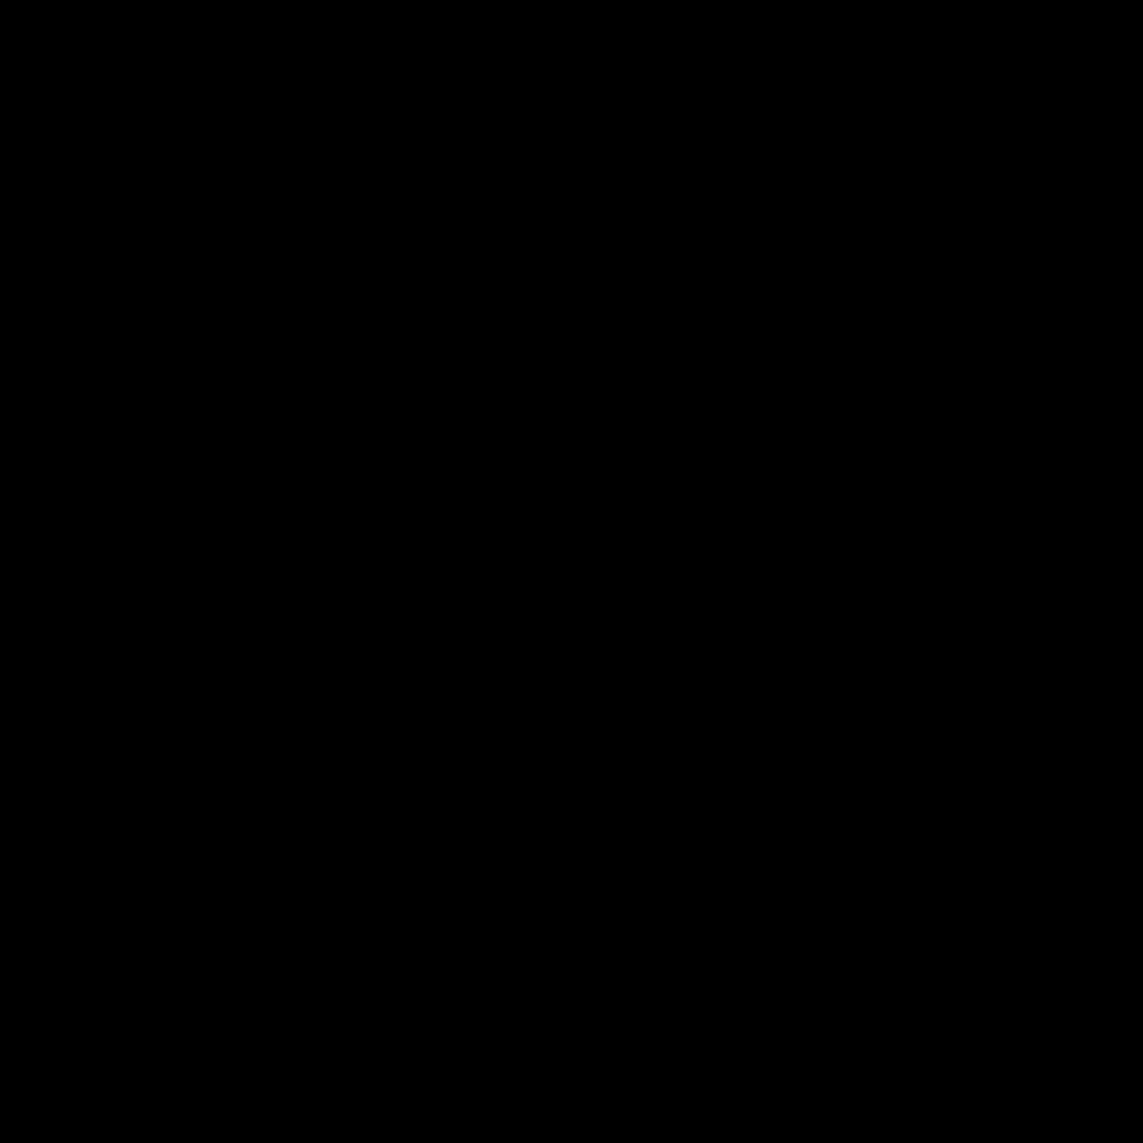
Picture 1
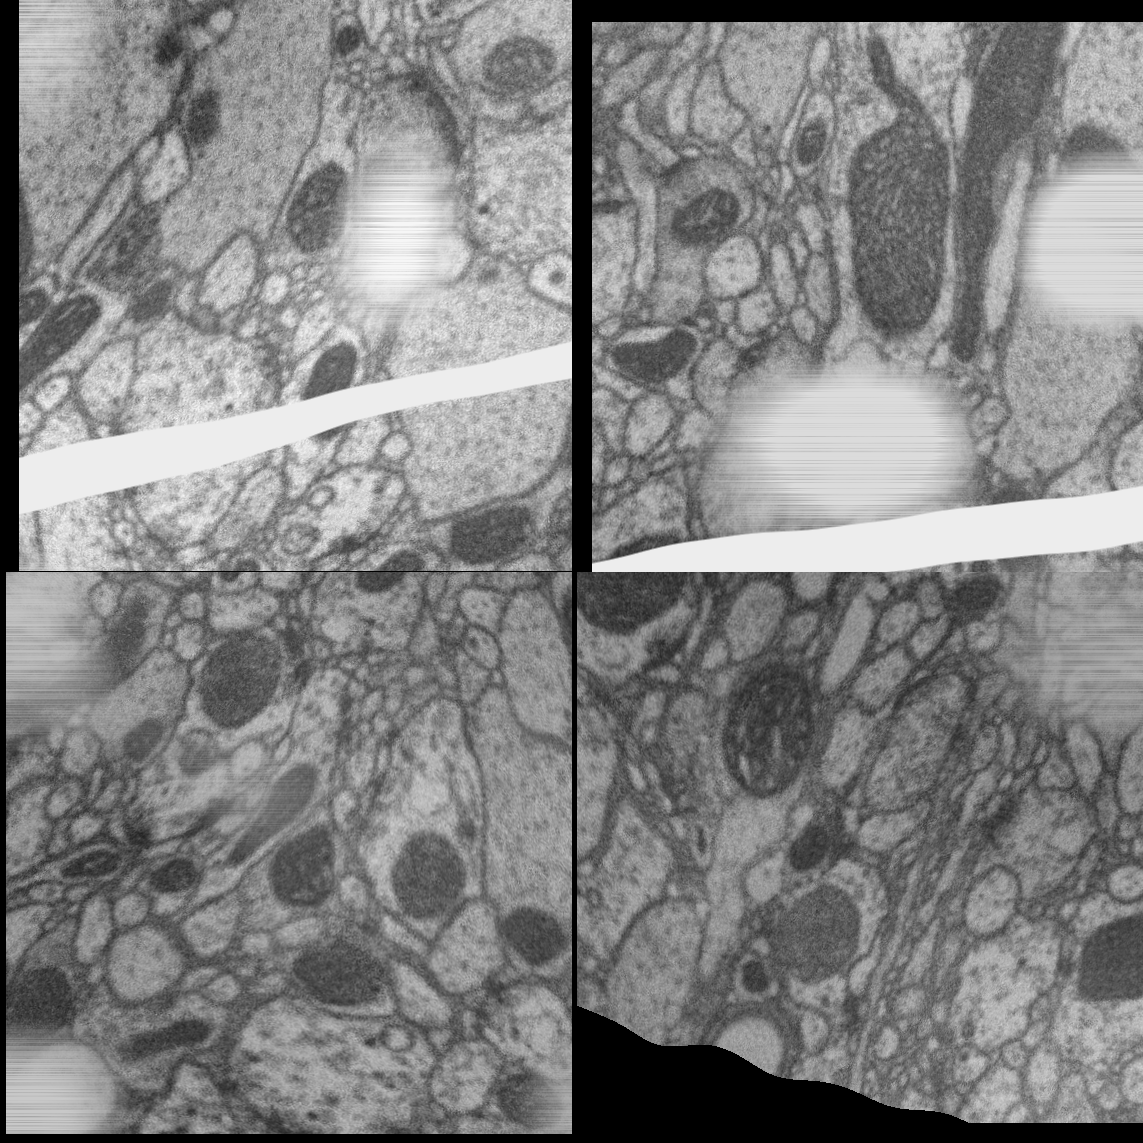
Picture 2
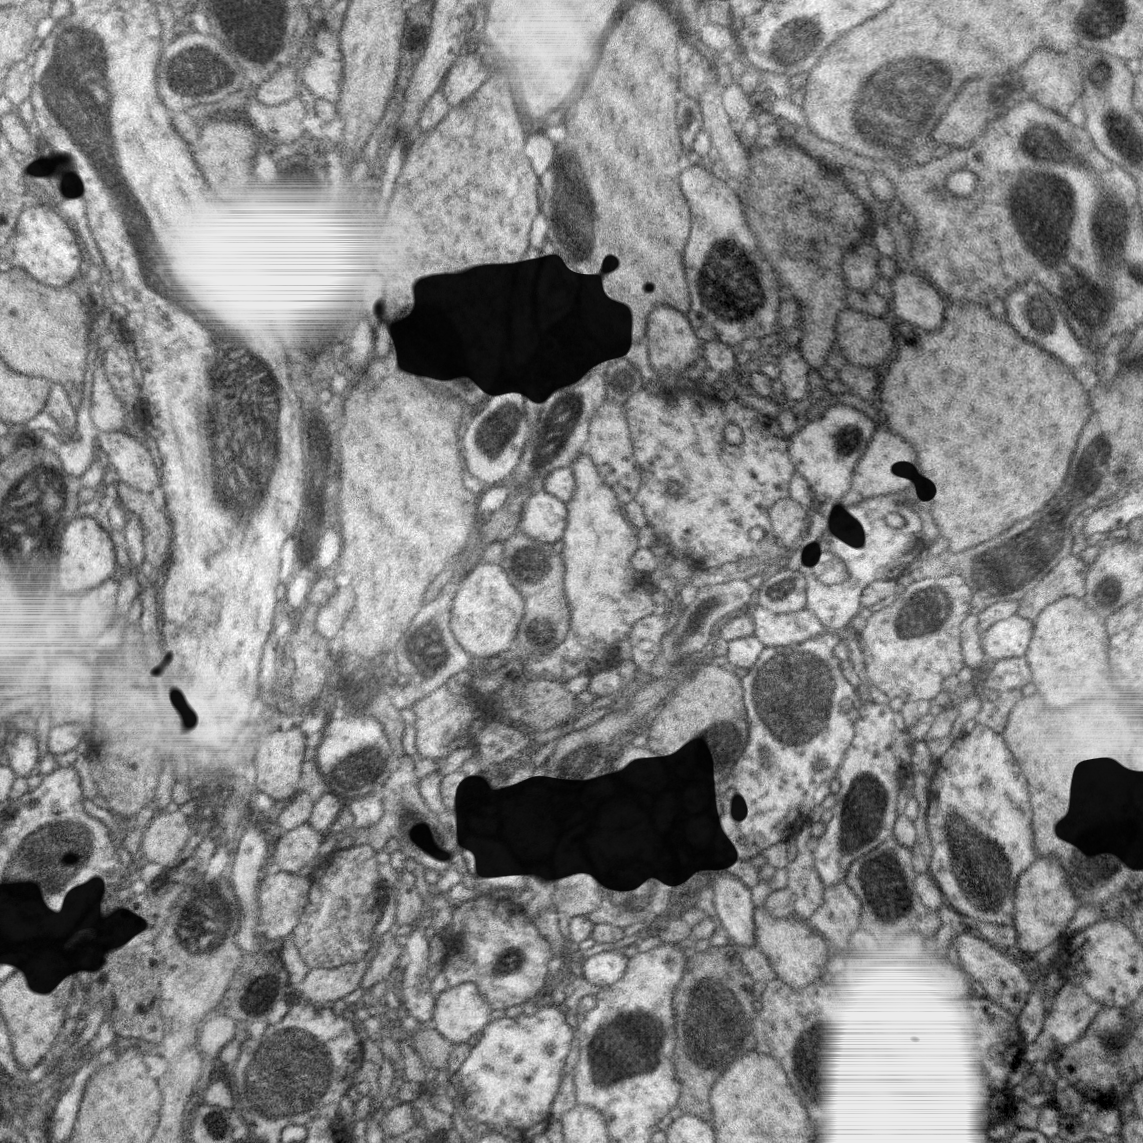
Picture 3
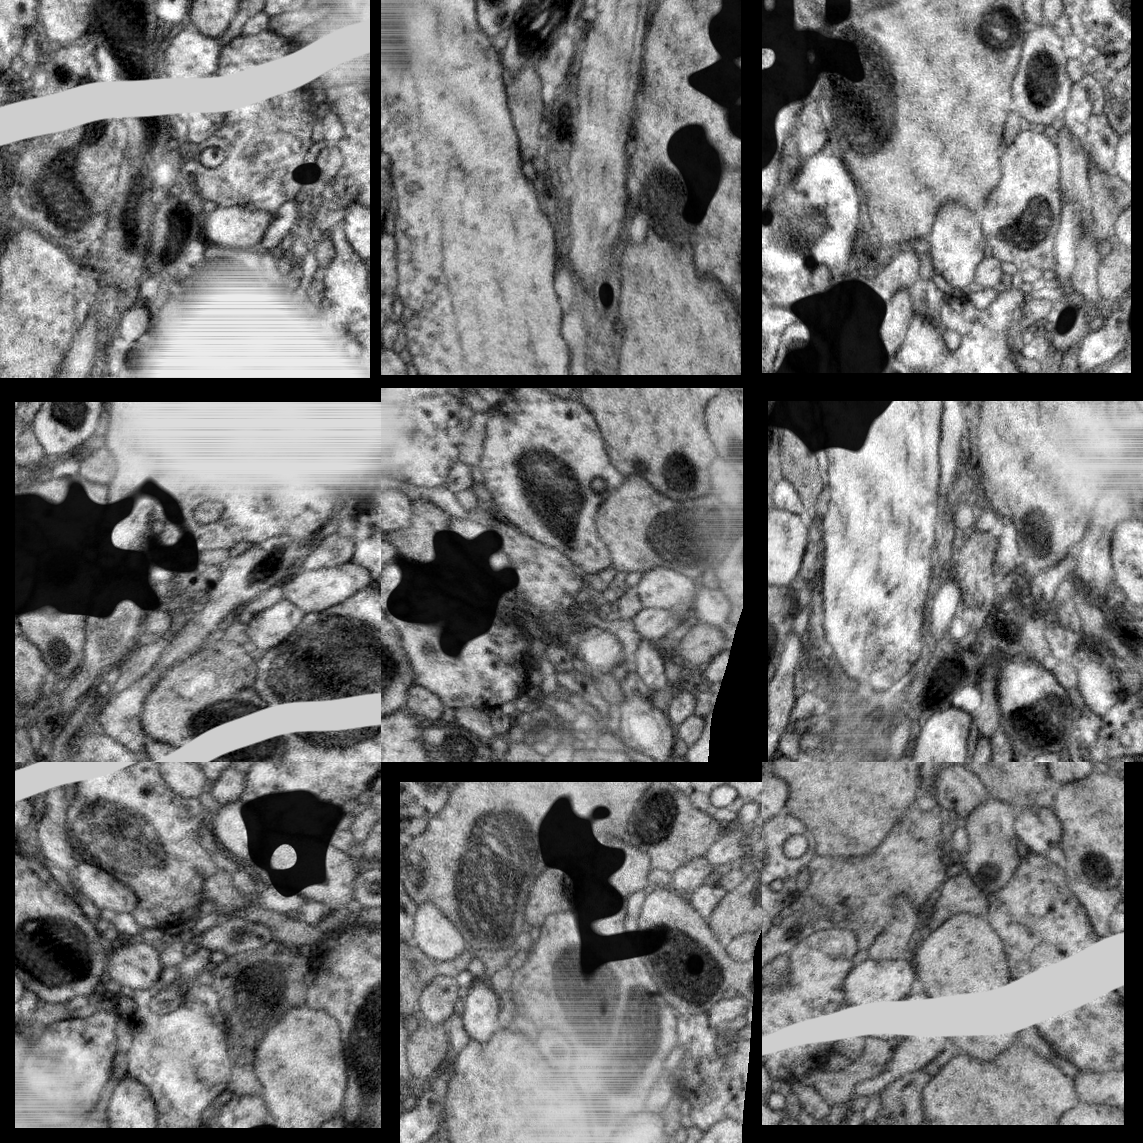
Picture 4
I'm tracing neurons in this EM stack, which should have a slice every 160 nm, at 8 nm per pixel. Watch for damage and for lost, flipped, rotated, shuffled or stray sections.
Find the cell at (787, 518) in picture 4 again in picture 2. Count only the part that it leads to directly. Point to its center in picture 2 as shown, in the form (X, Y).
(734, 266)

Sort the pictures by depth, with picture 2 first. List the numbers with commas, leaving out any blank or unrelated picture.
2, 3, 4

